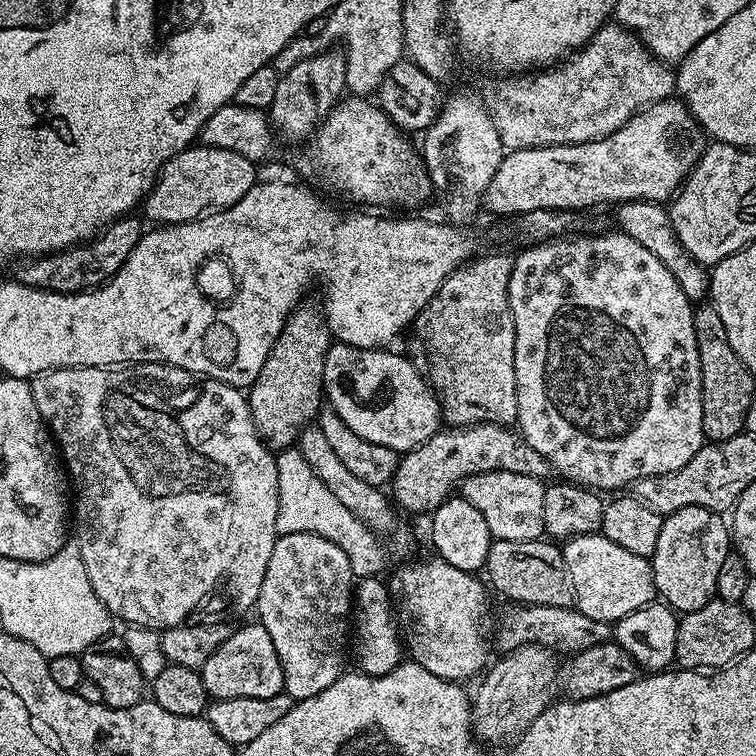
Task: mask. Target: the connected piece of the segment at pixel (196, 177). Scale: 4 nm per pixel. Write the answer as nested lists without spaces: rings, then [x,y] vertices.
[[[205,144],[186,147],[160,167],[155,184],[142,201],[143,215],[148,215],[153,225],[163,226],[199,220],[207,213],[234,206],[246,190],[257,184],[256,168],[253,160],[234,154],[234,150],[211,148]]]

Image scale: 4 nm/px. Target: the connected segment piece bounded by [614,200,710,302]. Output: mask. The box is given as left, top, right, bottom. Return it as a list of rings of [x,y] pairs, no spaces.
[[[625,200],[617,203],[616,224],[615,227],[634,238],[634,242],[642,242],[670,274],[674,274],[674,280],[678,286],[682,286],[682,294],[693,302],[700,302],[709,295],[710,292],[710,272],[705,265],[700,264],[687,250],[682,246],[676,231],[672,229],[672,218],[669,209],[663,203],[654,200]]]

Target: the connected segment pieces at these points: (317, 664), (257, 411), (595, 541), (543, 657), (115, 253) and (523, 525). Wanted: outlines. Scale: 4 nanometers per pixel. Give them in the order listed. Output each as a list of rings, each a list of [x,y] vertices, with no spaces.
[[[316,533],[277,535],[254,612],[278,650],[284,692],[293,701],[322,694],[345,671],[344,651],[350,648],[354,577],[342,546]]]
[[[304,302],[292,309],[258,378],[246,392],[256,432],[269,448],[293,447],[301,432],[317,419],[324,400],[324,363],[333,342],[334,337],[319,307],[311,308]]]
[[[602,534],[573,536],[562,548],[566,570],[576,595],[574,607],[589,618],[612,624],[653,603],[658,593],[649,557],[630,554]]]
[[[537,643],[523,644],[513,652],[501,655],[501,660],[496,665],[493,663],[483,673],[479,681],[481,684],[476,688],[476,696],[474,692],[474,699],[470,704],[472,730],[481,741],[489,740],[492,744],[499,740],[511,741],[517,734],[527,730],[553,703],[552,694],[556,691],[560,669],[559,661],[556,662],[554,655],[555,651],[546,646]]]
[[[136,214],[121,216],[87,242],[17,263],[14,273],[16,283],[41,288],[47,292],[89,292],[91,288],[101,288],[106,281],[114,278],[114,274],[118,274],[118,270],[122,270],[126,258],[130,258],[134,246],[138,246],[140,237],[144,235],[145,225],[140,225],[141,217],[137,216]]]
[[[487,472],[466,478],[459,485],[458,492],[466,502],[470,502],[470,506],[478,506],[478,510],[482,510],[482,518],[486,518],[486,526],[490,526],[492,537],[497,540],[526,542],[539,540],[545,535],[542,522],[544,489],[545,485],[534,476]]]

